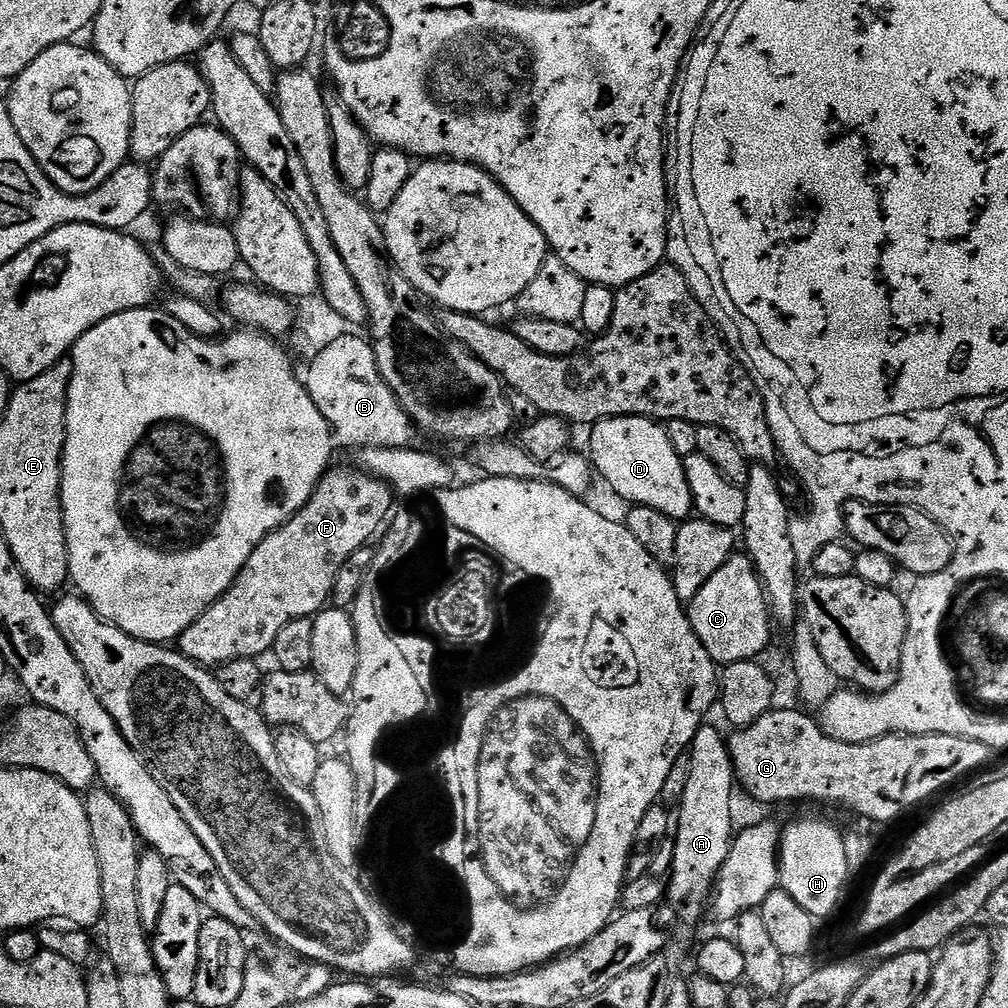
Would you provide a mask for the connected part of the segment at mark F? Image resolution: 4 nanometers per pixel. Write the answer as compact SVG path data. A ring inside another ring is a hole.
M359 466L336 467L329 467L324 473L314 494L308 499L306 506L302 506L302 510L298 510L281 528L258 542L254 554L250 554L238 578L234 578L230 587L181 634L178 651L186 659L212 670L238 658L260 658L263 652L264 655L271 653L274 638L278 638L278 630L282 630L286 622L294 622L303 616L312 618L316 613L324 611L332 599L336 575L340 573L350 554L365 547L369 543L368 539L385 527L394 508L394 492L385 480L365 472Z

